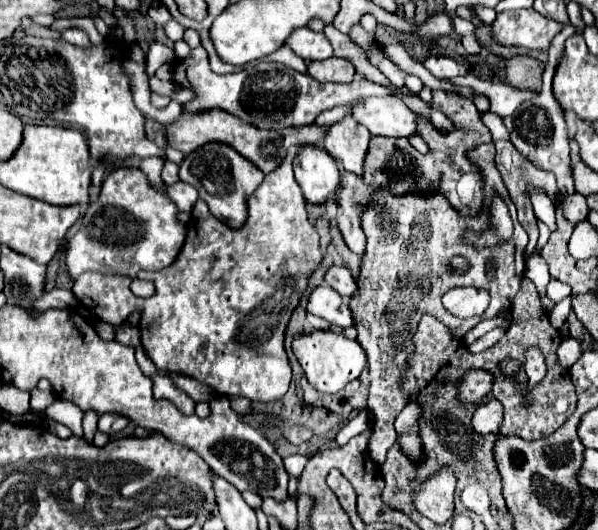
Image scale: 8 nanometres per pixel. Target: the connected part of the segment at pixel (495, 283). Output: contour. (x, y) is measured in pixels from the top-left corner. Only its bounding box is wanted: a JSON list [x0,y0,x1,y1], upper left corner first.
[349,191,527,467]

